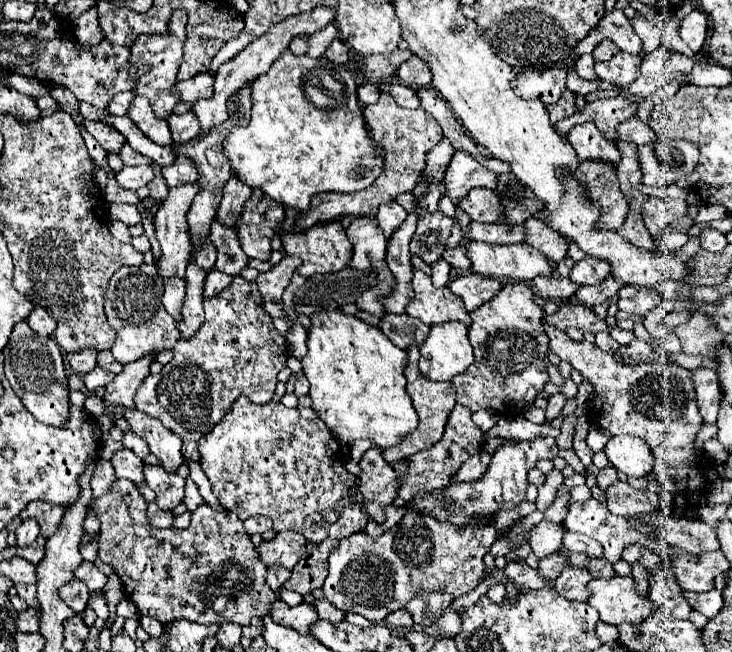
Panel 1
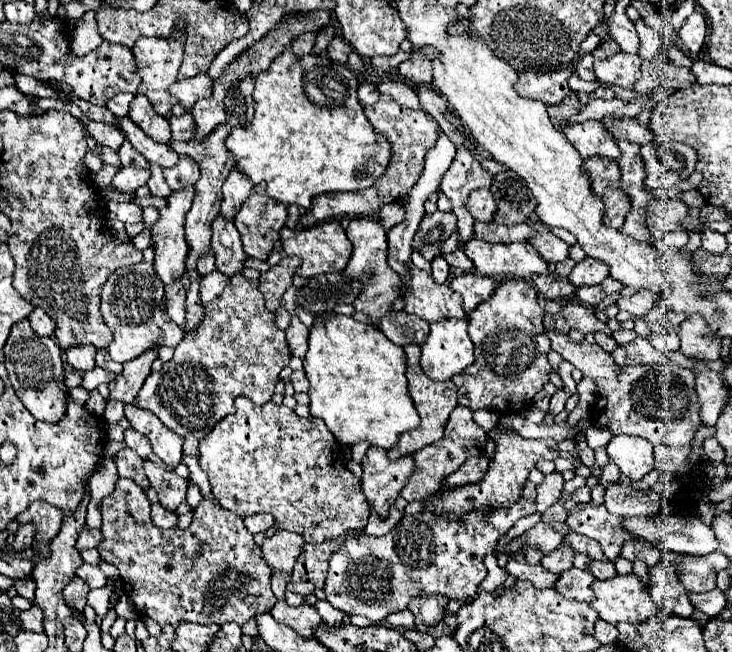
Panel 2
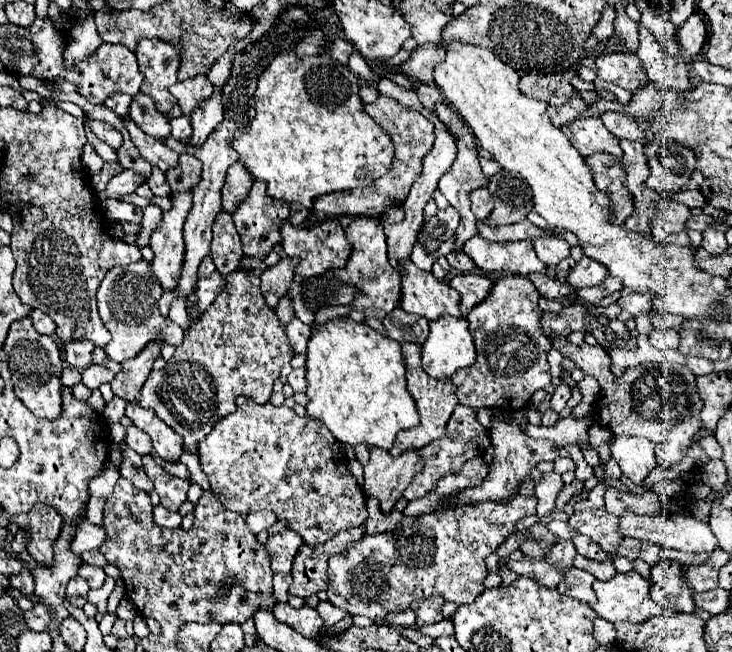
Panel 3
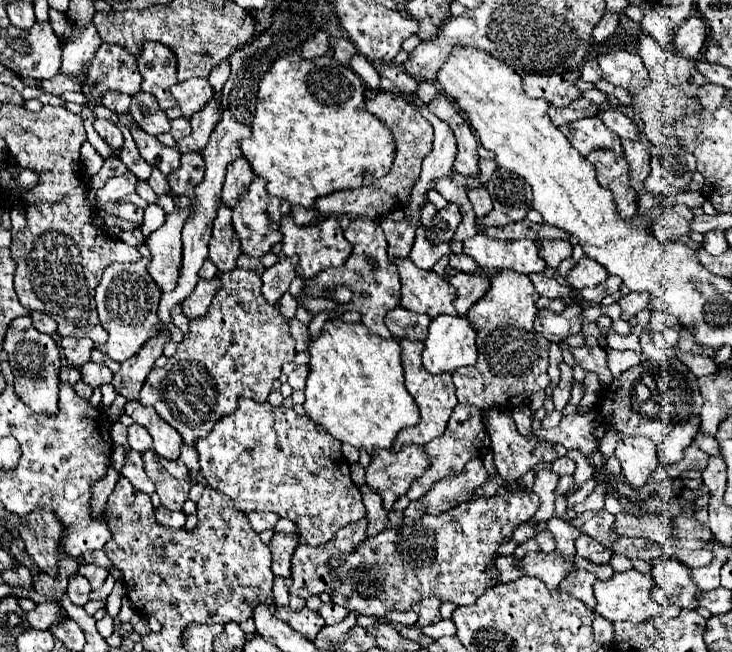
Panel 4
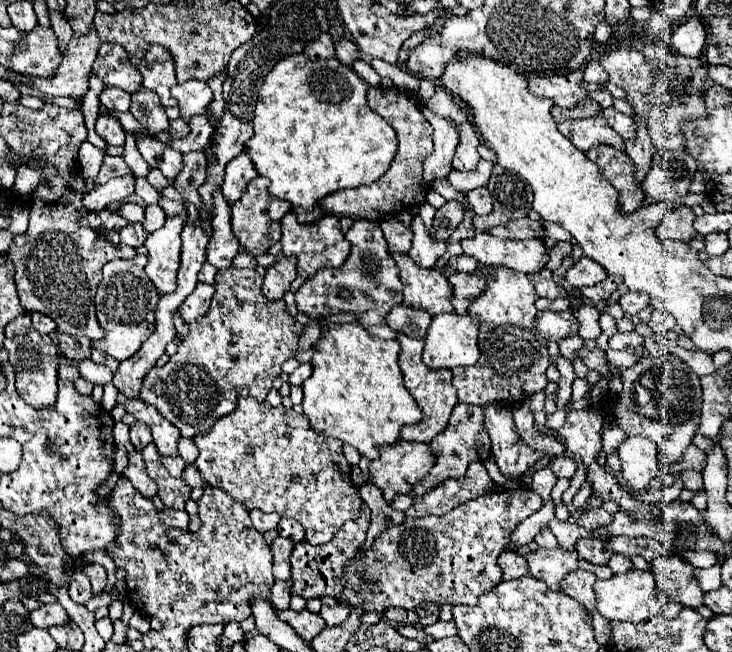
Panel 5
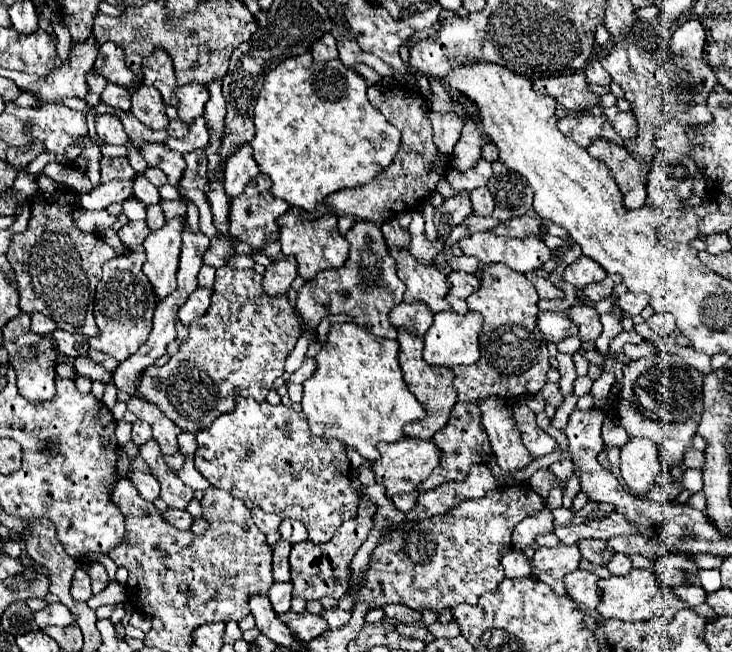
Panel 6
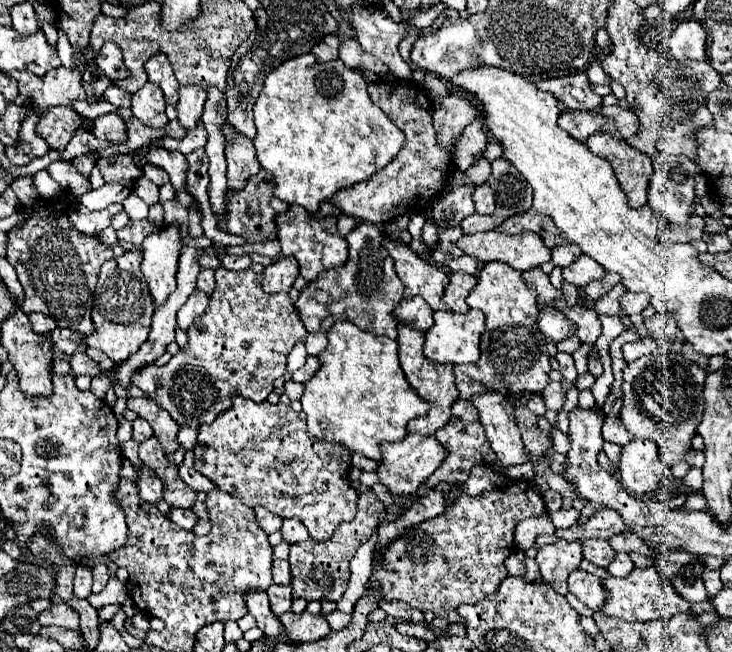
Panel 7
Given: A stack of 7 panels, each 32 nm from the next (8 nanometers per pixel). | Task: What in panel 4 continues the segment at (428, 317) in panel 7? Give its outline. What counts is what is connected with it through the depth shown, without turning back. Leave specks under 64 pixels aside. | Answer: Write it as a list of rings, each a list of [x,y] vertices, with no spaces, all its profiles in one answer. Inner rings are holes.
[[[396,306],[386,316],[386,326],[394,334],[394,338],[410,338],[424,342],[428,334],[430,318],[426,314],[418,314],[412,310],[406,310],[402,306]]]

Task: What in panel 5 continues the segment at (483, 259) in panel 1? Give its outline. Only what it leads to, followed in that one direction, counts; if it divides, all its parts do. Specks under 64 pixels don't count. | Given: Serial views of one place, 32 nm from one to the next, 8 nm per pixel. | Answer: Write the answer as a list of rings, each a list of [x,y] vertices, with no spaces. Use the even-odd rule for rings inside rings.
[[[476,232],[472,238],[466,238],[460,242],[464,254],[476,258],[484,266],[506,266],[522,274],[532,274],[544,268],[548,262],[548,248],[540,238],[528,238],[528,240],[510,240],[510,238],[496,238],[488,232]]]

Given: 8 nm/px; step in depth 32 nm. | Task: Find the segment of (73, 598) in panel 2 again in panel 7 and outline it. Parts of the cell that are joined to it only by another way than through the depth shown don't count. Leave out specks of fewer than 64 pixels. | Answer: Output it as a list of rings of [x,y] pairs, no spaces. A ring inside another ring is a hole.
[[[78,566],[74,574],[74,594],[78,598],[88,598],[90,592],[92,592],[92,568]]]

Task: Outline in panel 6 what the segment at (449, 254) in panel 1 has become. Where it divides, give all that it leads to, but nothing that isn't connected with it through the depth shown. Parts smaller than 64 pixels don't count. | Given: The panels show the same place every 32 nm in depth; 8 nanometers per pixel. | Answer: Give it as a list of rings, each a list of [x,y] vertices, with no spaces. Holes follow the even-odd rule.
[[[460,256],[460,258],[452,258],[450,260],[450,268],[452,270],[462,270],[462,272],[468,272],[468,274],[476,274],[478,272],[478,260],[472,258],[472,256]]]

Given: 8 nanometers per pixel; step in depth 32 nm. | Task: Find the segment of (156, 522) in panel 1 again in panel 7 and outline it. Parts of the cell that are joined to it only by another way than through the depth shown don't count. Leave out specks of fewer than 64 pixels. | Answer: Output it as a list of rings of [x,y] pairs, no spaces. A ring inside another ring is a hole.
[[[172,508],[170,518],[172,518],[174,524],[178,524],[184,530],[192,530],[198,524],[198,520],[200,520],[190,508]]]

